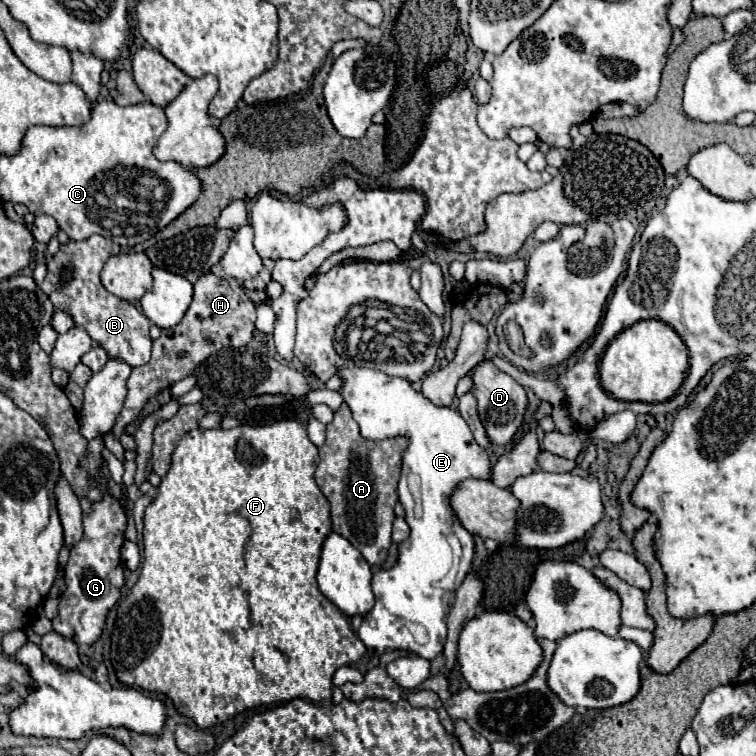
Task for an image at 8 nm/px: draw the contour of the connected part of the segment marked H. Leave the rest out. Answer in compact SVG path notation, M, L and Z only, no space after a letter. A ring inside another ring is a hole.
M204 274L194 284L194 300L180 324L162 330L160 338L152 344L152 358L148 364L134 368L128 378L128 396L124 408L118 416L112 434L120 438L124 426L138 418L148 398L156 396L160 390L170 388L174 382L186 378L194 368L198 368L210 354L222 348L240 348L252 340L252 326L256 322L256 306L248 302L246 294L232 280L218 278L216 274Z

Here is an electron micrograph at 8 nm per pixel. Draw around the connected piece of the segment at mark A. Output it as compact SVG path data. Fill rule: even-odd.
M342 404L336 410L334 420L328 424L326 442L320 448L320 464L314 476L318 488L330 502L332 530L360 550L370 566L380 566L386 560L392 544L390 534L396 518L394 506L398 502L396 486L406 446L408 440L400 440L400 436L380 442L362 438L348 404Z

